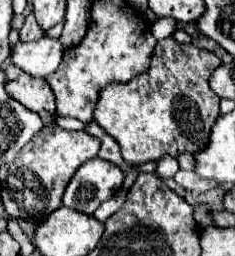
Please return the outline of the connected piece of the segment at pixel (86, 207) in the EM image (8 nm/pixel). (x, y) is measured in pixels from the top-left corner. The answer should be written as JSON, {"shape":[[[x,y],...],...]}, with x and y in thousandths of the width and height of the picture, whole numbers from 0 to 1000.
{"shape":[[[396,617],[319,672],[302,711],[285,719],[285,742],[268,758],[268,797],[285,813],[396,836],[413,805],[447,781],[464,781],[523,719],[532,680],[489,641]]]}

